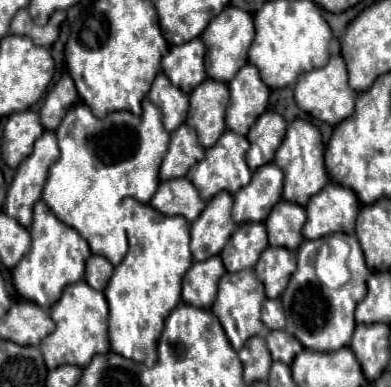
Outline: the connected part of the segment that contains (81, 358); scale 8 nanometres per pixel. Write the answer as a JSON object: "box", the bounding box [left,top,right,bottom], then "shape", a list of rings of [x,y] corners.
{"box":[40,281,108,369],"shape":[[[78,281],[64,289],[62,297],[52,305],[50,315],[56,323],[56,329],[46,335],[40,343],[40,351],[44,355],[46,367],[56,369],[64,363],[72,363],[78,367],[86,367],[90,359],[98,353],[108,353],[108,303],[102,291],[88,287],[88,283]]]}

